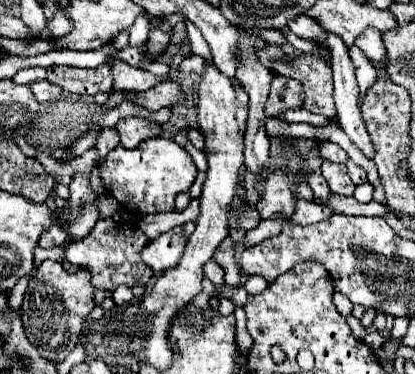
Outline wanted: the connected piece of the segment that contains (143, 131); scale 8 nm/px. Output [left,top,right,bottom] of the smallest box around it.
[116,117,162,149]

